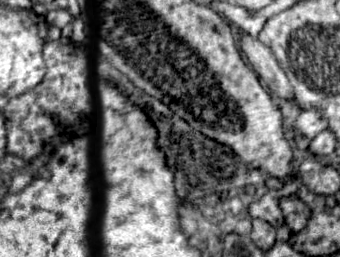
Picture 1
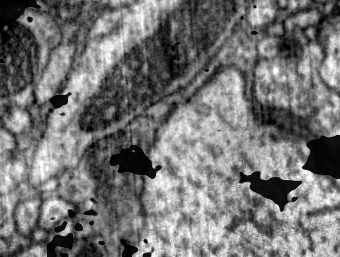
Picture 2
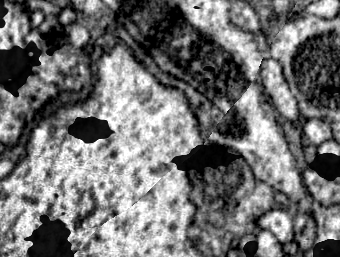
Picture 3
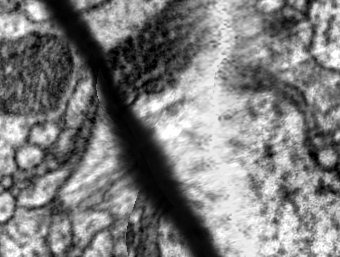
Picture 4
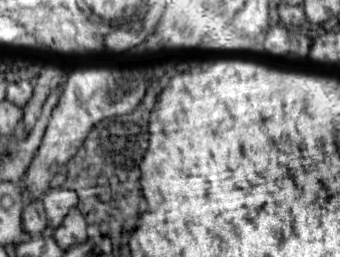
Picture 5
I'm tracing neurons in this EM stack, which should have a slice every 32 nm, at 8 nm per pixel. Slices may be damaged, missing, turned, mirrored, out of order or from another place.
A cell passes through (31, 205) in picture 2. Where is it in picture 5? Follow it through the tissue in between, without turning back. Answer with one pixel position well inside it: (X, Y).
(35, 223)

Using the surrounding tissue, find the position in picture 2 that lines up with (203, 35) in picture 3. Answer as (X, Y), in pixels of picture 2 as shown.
(145, 47)

